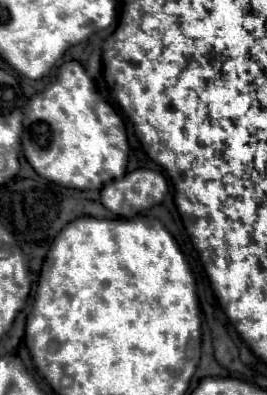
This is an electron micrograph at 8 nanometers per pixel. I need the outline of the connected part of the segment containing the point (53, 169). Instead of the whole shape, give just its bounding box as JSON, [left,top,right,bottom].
[21,62,129,190]

